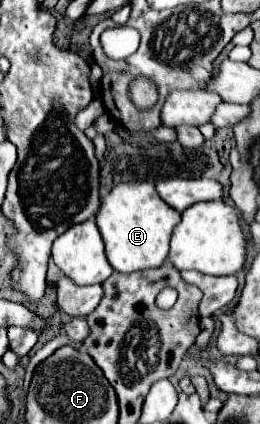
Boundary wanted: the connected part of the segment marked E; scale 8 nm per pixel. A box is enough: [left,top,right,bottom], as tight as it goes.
[96,181,180,273]

